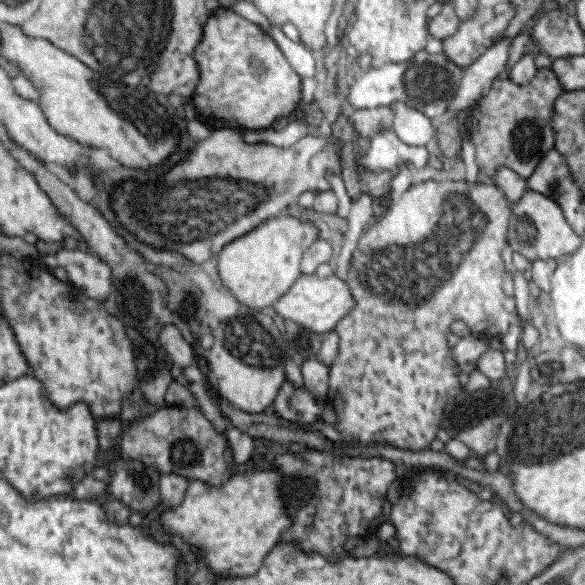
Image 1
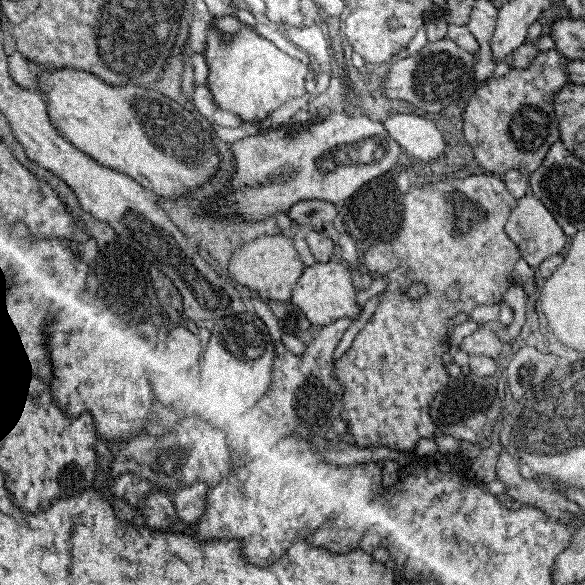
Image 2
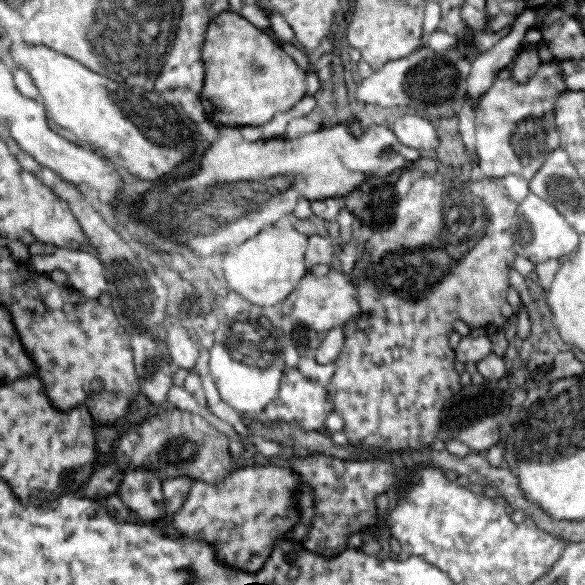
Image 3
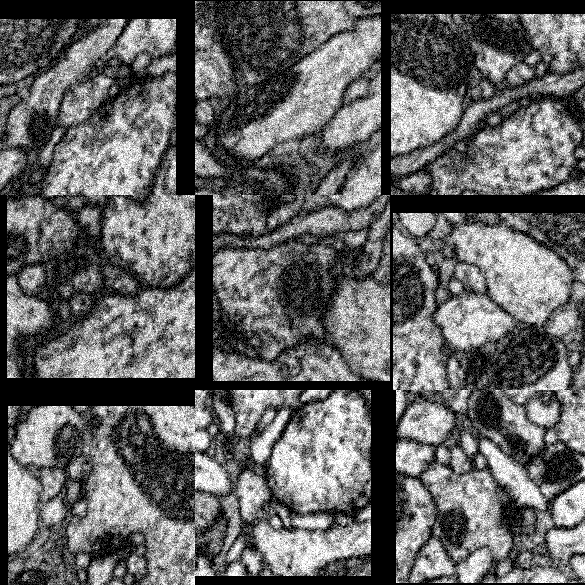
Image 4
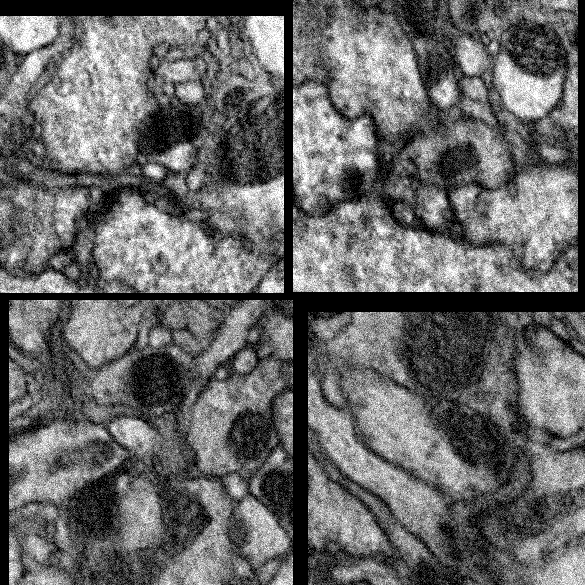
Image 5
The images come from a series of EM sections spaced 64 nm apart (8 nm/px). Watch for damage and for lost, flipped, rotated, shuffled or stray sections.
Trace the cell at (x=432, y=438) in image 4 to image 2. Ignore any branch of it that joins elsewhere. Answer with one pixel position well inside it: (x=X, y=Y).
(x=573, y=39)

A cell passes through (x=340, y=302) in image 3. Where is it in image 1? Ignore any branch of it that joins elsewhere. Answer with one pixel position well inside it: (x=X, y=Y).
(x=318, y=304)

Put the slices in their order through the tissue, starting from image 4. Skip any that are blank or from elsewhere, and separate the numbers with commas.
4, 1, 3, 5, 2

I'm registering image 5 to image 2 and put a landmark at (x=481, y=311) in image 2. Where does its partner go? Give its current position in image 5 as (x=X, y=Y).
(x=186, y=38)

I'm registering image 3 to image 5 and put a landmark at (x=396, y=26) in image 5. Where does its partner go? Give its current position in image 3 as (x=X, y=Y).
(x=111, y=319)

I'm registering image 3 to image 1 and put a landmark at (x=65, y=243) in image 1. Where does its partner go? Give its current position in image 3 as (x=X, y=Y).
(x=65, y=243)

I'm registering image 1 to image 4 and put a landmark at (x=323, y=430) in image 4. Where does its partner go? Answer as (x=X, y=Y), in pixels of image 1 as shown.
(x=241, y=50)

